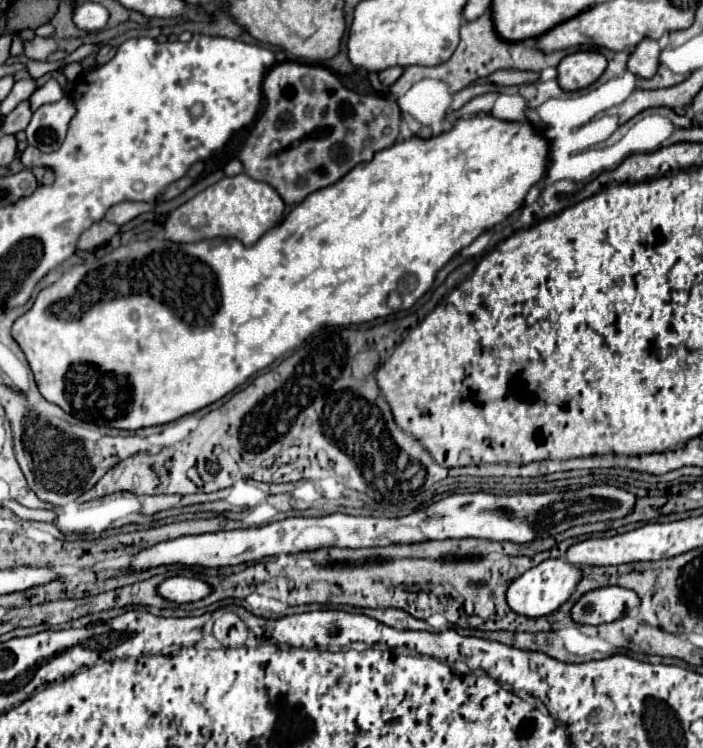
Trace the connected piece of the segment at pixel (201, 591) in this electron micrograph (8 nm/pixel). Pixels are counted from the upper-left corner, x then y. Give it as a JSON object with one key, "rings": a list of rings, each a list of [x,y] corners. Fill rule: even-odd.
{"rings":[[[173,576],[167,578],[157,586],[157,594],[165,600],[183,604],[183,602],[195,602],[205,598],[211,592],[211,588],[203,580],[185,578],[185,576]]]}

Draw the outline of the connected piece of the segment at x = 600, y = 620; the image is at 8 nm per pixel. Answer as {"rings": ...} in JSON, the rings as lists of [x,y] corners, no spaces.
{"rings":[[[605,586],[583,594],[571,608],[571,618],[577,624],[605,624],[621,618],[639,606],[635,592],[621,586]]]}

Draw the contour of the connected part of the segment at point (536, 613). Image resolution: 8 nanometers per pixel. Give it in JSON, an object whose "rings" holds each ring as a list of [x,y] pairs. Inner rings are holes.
{"rings":[[[549,558],[533,568],[529,568],[525,574],[515,578],[507,588],[507,604],[515,614],[539,618],[555,612],[575,590],[581,576],[581,566],[567,564],[565,558]]]}

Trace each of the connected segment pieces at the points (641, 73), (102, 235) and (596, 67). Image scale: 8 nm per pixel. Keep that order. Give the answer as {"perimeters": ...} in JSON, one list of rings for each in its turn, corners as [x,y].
{"perimeters":[[[[645,38],[629,56],[627,70],[639,78],[653,78],[659,68],[659,44],[655,40]]],[[[107,220],[95,222],[91,228],[87,228],[79,240],[77,240],[77,250],[93,250],[97,246],[101,246],[103,242],[109,242],[111,236],[115,236],[119,232],[117,224],[109,224]]],[[[579,50],[567,54],[557,70],[559,70],[559,86],[563,90],[583,90],[591,86],[607,68],[607,58],[595,50]]]]}

